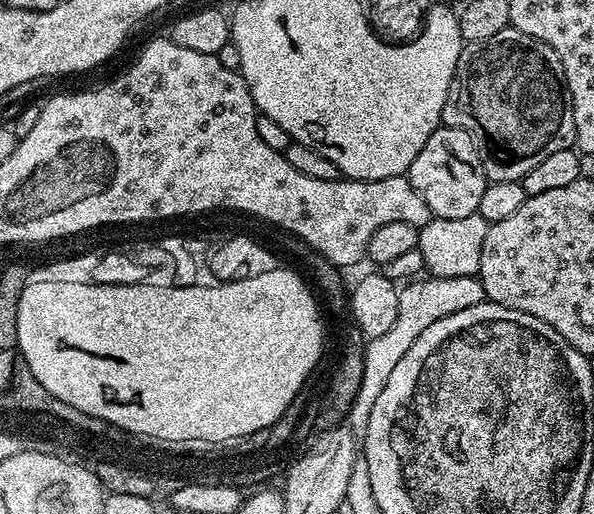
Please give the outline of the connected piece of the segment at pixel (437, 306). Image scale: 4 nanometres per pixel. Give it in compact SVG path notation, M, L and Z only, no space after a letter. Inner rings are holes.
M427 275L422 279L412 279L406 282L399 291L397 320L393 323L393 327L389 327L389 331L385 331L385 335L377 335L366 342L363 355L364 374L361 378L360 390L357 391L357 397L352 403L349 416L350 428L359 435L367 432L367 424L369 423L369 415L373 411L373 403L377 403L385 383L389 383L389 375L393 375L393 367L397 367L397 363L401 363L401 358L405 356L405 351L409 351L409 347L413 347L413 339L417 339L417 335L421 335L421 331L425 331L431 324L437 323L437 319L445 319L445 315L453 315L457 311L465 311L465 307L477 307L486 300L485 287L480 283L478 276L461 275L456 279L454 277Z

